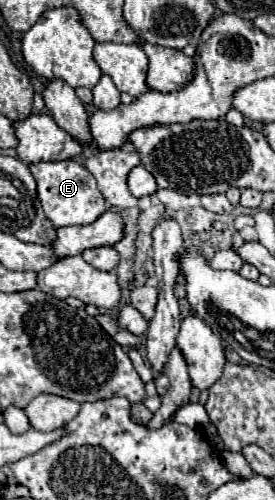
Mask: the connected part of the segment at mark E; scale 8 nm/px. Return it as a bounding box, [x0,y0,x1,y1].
[30,160,106,228]

